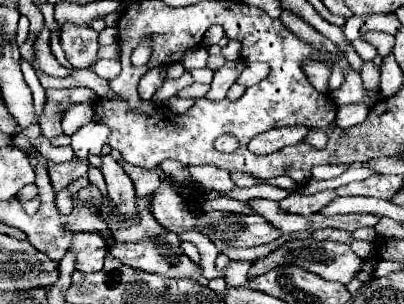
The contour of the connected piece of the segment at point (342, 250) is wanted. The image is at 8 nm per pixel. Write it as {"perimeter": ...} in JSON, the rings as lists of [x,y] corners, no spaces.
{"perimeter":[[[307,238],[307,240],[293,240],[293,242],[287,242],[283,246],[279,246],[271,256],[267,258],[261,258],[257,262],[253,262],[251,266],[251,272],[249,272],[249,278],[251,276],[257,276],[257,274],[263,274],[279,264],[295,264],[295,266],[301,266],[325,280],[331,280],[331,282],[341,282],[341,284],[347,284],[349,280],[353,280],[357,276],[357,272],[361,272],[363,268],[363,258],[355,256],[355,252],[351,252],[349,244],[339,244],[339,242],[319,242],[319,240],[313,240],[313,238]]]}

